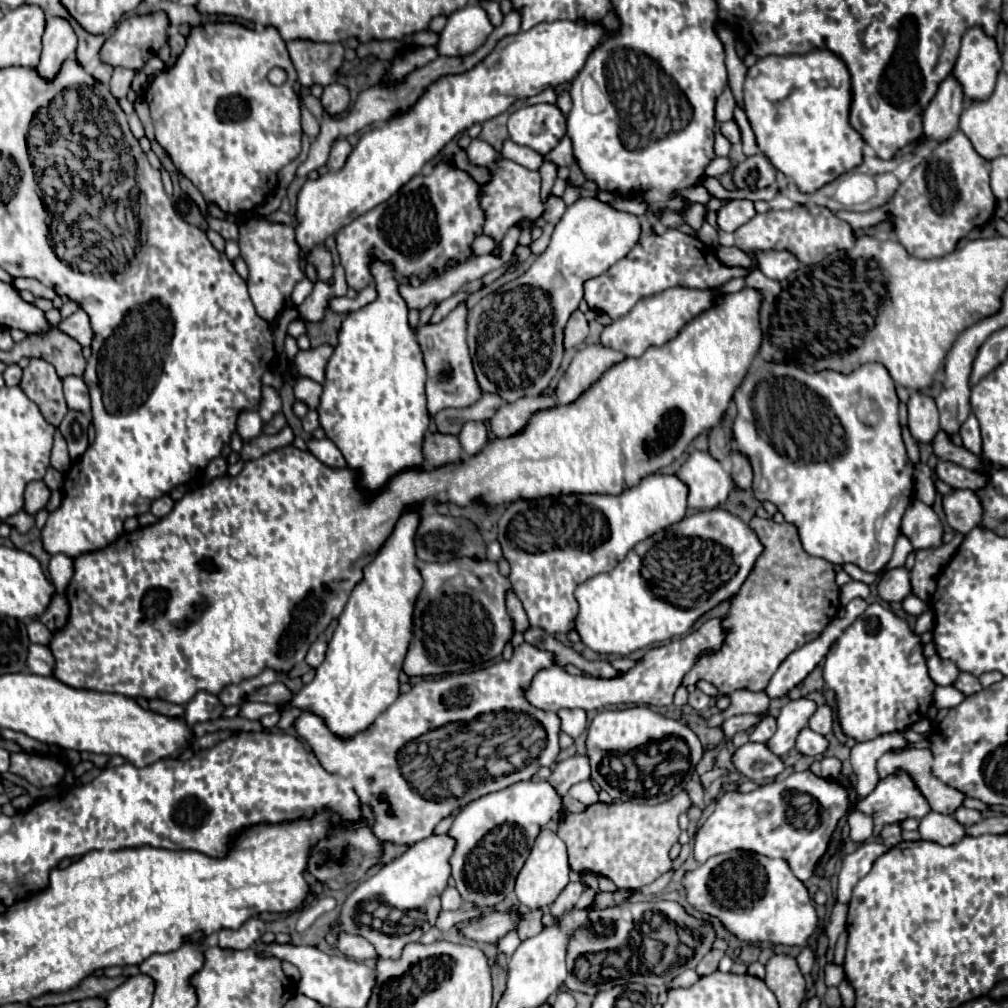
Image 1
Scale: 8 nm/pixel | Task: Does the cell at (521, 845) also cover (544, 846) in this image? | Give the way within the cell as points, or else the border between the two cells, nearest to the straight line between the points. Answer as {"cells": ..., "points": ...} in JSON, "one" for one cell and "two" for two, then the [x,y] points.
{"cells":"two","points":[[518,904],[519,900],[515,893],[516,878],[520,870],[522,870],[522,866],[526,863],[538,834],[543,830],[543,827],[550,826]]}

